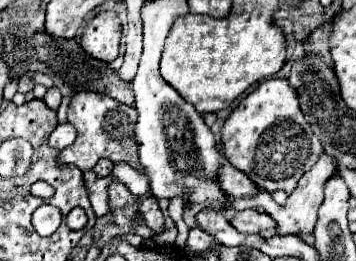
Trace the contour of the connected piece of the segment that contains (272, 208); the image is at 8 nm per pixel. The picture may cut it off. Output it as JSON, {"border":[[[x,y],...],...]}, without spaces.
{"border":[[[320,155],[320,159],[316,161],[316,165],[302,175],[302,179],[298,181],[298,187],[288,195],[286,205],[278,205],[266,191],[262,191],[260,195],[252,197],[252,199],[250,199],[250,197],[244,197],[244,199],[234,199],[234,197],[232,197],[228,203],[234,205],[234,209],[238,209],[238,211],[242,211],[244,205],[260,205],[260,207],[264,207],[264,211],[266,211],[268,215],[272,215],[272,217],[276,219],[276,223],[278,223],[278,227],[280,227],[280,235],[306,237],[306,235],[312,235],[312,231],[314,231],[318,207],[320,207],[320,203],[322,203],[322,199],[324,199],[324,183],[334,175],[336,169],[338,169],[336,159],[332,159],[330,155]]]}

